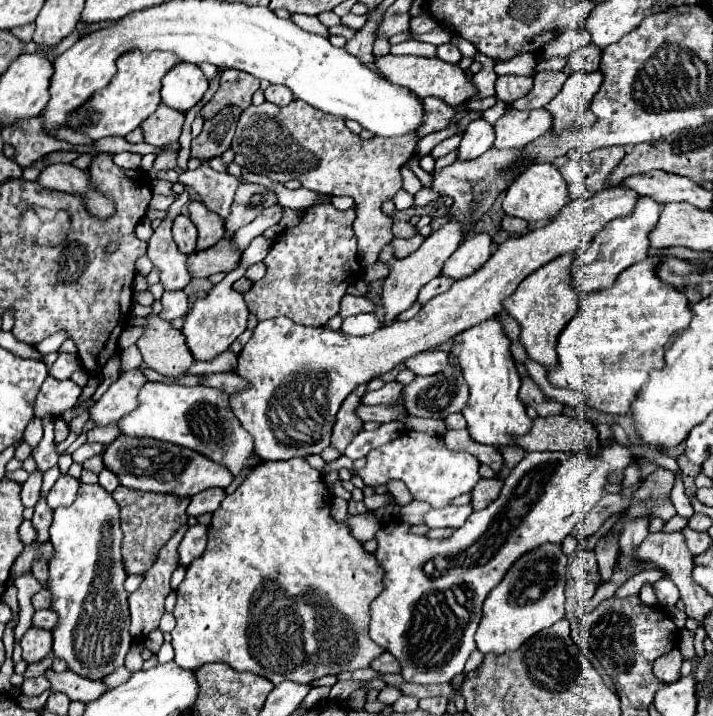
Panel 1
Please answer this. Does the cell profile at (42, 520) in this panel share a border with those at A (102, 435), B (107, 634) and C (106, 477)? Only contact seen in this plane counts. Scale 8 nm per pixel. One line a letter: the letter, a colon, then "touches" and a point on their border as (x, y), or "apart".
A: apart
B: touches (50, 525)
C: apart

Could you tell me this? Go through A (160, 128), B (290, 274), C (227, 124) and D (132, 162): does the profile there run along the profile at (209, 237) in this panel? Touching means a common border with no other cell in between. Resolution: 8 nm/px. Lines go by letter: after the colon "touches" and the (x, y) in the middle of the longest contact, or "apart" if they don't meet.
A: apart
B: apart
C: apart
D: apart

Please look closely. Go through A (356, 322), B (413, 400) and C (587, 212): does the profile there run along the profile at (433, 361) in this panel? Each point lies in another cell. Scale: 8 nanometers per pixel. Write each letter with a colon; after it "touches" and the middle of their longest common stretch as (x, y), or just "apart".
A: apart
B: touches (442, 371)
C: touches (419, 353)

